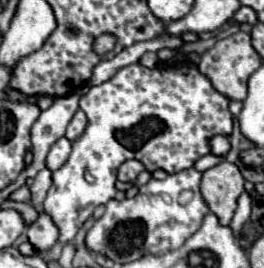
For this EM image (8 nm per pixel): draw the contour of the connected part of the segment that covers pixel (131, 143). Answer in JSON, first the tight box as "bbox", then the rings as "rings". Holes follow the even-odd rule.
{"bbox":[44,61,234,243],"rings":[[[192,61],[162,63],[154,69],[148,69],[142,63],[132,63],[132,65],[118,69],[118,73],[112,79],[104,81],[102,85],[90,87],[90,91],[86,95],[82,95],[82,99],[80,99],[80,109],[86,113],[88,125],[86,125],[84,133],[72,143],[72,153],[70,153],[68,161],[58,171],[54,171],[54,175],[52,175],[54,183],[44,199],[44,211],[52,217],[52,221],[60,229],[58,241],[60,243],[72,241],[74,235],[80,231],[80,227],[94,213],[94,209],[98,205],[106,205],[116,195],[116,187],[114,187],[116,171],[124,161],[136,159],[150,173],[156,169],[162,169],[170,175],[194,167],[194,163],[200,157],[210,153],[208,141],[212,137],[216,137],[216,135],[230,137],[232,135],[234,117],[228,109],[228,103],[230,103],[230,99],[224,97],[220,91],[216,91],[212,87],[212,83],[208,81],[208,77],[204,77]],[[86,169],[94,175],[96,183],[86,183],[86,179],[84,179]]]}

